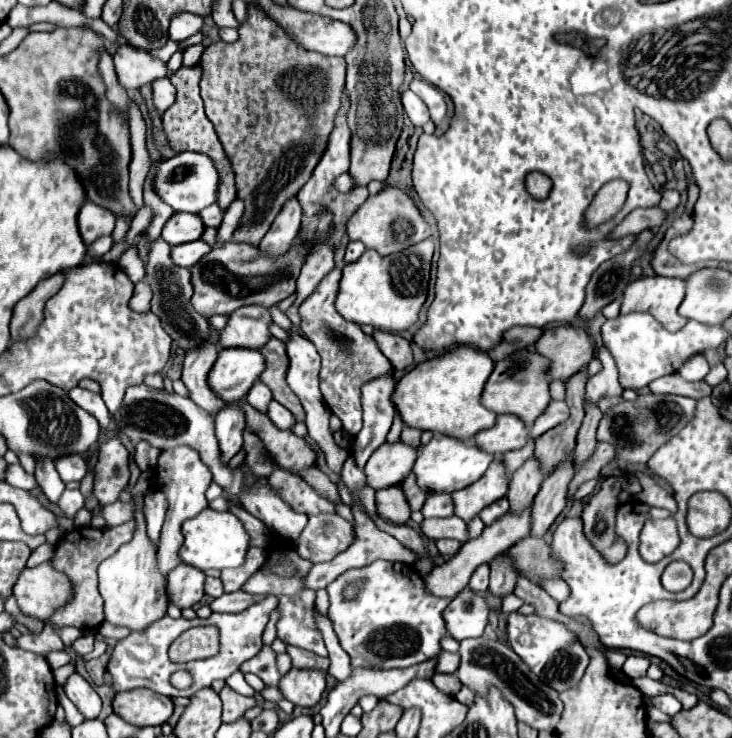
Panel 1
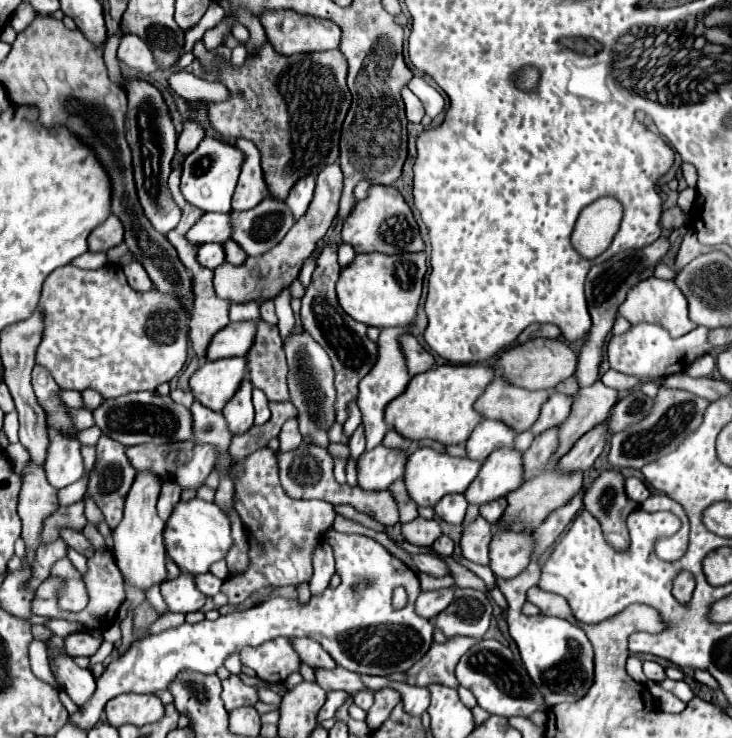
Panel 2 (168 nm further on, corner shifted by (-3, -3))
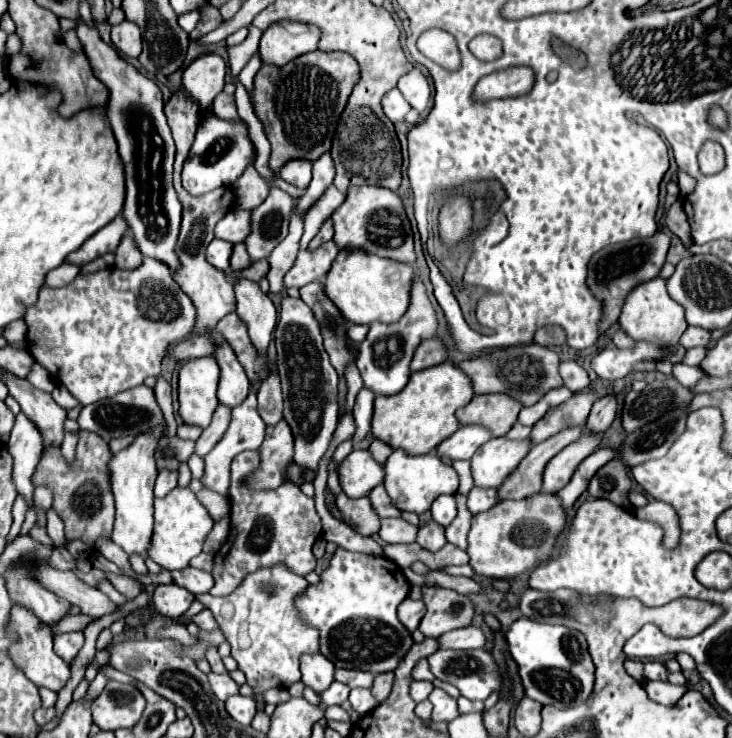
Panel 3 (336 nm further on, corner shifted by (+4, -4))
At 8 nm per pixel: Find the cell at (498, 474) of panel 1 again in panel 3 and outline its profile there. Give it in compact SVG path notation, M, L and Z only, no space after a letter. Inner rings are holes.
M506 436L484 442L472 456L474 484L482 488L498 488L504 478L516 470L520 460L530 452L532 442L510 440Z

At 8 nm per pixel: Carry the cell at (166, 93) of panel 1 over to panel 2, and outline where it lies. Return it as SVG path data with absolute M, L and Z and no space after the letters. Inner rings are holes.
M175 71L169 77L169 87L177 97L183 99L199 99L199 101L219 101L229 97L229 91L219 83L209 83L199 79L187 71Z

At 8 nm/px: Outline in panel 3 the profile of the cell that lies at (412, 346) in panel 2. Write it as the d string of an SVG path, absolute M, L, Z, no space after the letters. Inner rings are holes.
M430 338L418 346L410 368L412 372L418 372L418 370L436 366L436 364L442 364L446 358L448 358L448 348L444 346L444 342L438 338Z

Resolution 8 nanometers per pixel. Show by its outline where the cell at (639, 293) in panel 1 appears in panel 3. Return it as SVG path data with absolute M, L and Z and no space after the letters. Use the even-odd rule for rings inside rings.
M654 278L650 282L640 284L636 290L632 290L626 298L626 304L620 314L620 328L632 338L632 340L648 340L660 346L672 346L678 344L680 336L686 330L686 320L684 320L684 308L676 304L668 292L666 292L666 282L664 278Z

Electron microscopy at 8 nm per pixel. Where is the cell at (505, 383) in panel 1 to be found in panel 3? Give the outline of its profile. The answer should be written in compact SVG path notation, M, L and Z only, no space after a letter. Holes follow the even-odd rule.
M484 394L476 396L468 406L456 412L462 426L480 424L492 432L492 436L506 436L518 418L522 404L508 394Z

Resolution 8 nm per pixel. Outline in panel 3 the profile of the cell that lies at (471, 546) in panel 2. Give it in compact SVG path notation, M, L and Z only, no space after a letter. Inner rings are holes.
M454 494L456 498L456 506L458 506L458 514L456 518L452 520L452 524L446 528L446 538L448 542L452 542L454 546L466 550L468 542L466 542L466 536L468 536L468 530L470 530L470 520L472 520L472 512L468 512L468 506L466 506L466 496L464 494Z

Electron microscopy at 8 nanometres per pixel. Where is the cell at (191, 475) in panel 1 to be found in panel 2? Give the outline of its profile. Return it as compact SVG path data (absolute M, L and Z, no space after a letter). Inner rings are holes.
M195 445L193 457L185 465L177 467L173 477L181 485L181 489L199 489L205 485L207 475L213 471L215 463L215 447L213 445Z

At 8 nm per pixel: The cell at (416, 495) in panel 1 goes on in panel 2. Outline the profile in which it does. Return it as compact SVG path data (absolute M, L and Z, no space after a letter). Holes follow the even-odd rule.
M399 479L397 483L393 483L389 491L395 495L395 501L397 501L397 505L399 505L401 523L409 523L409 521L413 521L413 519L417 517L417 505L415 505L415 501L407 495L407 489L405 489L403 479Z

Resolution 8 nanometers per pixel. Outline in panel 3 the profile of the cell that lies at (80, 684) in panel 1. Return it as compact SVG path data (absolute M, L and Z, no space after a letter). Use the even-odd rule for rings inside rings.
M12 604L10 620L12 620L12 624L8 624L8 626L18 636L18 640L8 650L8 654L12 656L12 662L16 662L20 672L24 672L24 676L28 676L28 680L32 680L36 686L46 686L46 688L58 692L70 678L70 666L52 650L52 638L54 638L52 628L48 624L40 622L34 616L34 612L24 608L22 604Z

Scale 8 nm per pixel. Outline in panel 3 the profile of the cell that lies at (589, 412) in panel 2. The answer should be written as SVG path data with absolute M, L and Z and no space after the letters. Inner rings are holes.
M566 428L562 432L558 432L556 436L536 444L528 456L518 464L516 472L512 472L512 476L508 476L508 480L504 480L504 484L498 488L500 492L500 500L522 500L526 496L532 496L540 490L542 484L542 472L546 468L546 464L568 444L572 444L574 440L578 440L578 436L582 434L580 428Z

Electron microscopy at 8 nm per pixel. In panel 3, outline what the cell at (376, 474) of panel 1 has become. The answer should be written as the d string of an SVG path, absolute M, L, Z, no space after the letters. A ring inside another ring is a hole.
M354 450L338 466L338 478L346 496L362 498L384 480L384 468L368 450Z

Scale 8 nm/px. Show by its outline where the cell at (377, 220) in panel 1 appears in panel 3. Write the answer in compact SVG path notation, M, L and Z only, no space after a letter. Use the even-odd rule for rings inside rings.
M352 186L348 188L346 200L334 210L334 242L338 248L362 248L364 252L378 254L396 262L416 262L410 220L406 218L402 200L396 192L380 186Z

